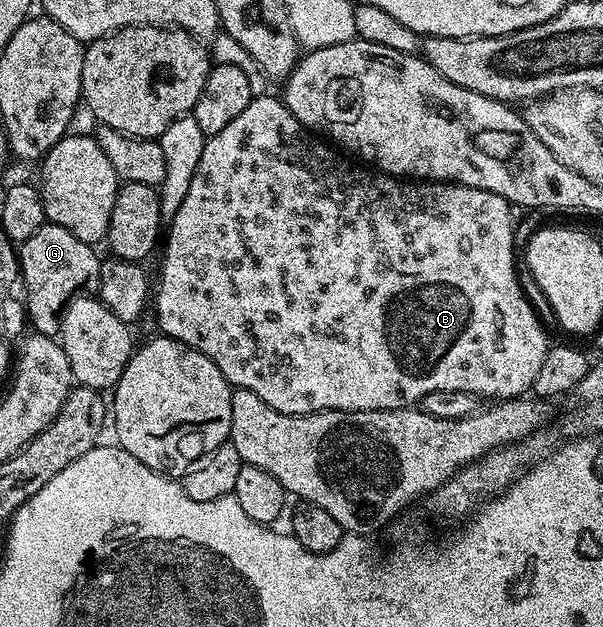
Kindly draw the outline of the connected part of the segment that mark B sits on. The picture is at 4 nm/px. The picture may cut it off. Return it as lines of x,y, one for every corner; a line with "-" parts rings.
264,97
251,98
248,108
244,108
232,124
207,137
196,176
192,176
192,184
188,184
188,192
176,216
169,219
170,231
167,229
164,234
166,247
160,250
162,267
158,278
156,274
156,289
152,294
152,312
154,308
162,329
159,331
208,356
231,387
256,392
264,404
285,414
315,414
321,410
405,410
421,403
424,396
441,390
463,390
475,396
495,394
493,397
498,400
525,395
533,387
540,364
544,364
548,341
537,312
522,295
522,286
514,271
516,229
509,220
511,203
496,192
459,186
457,182
401,182
392,174
375,172
365,165
353,166
349,157
335,154
333,145
302,126
281,97

